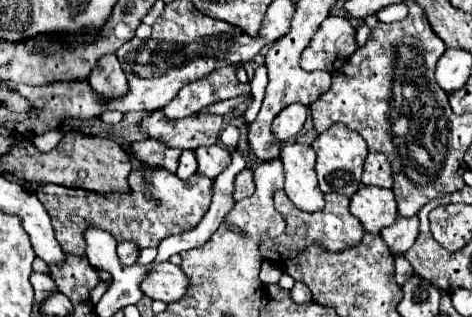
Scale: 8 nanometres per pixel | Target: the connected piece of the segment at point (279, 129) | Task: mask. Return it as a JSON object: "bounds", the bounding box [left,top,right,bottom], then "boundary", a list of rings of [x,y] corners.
{"bounds":[272,103,306,141],"boundary":[[[292,103],[286,109],[278,113],[278,117],[272,123],[272,131],[278,137],[278,141],[284,141],[288,137],[294,137],[306,121],[306,107],[300,103]]]}

